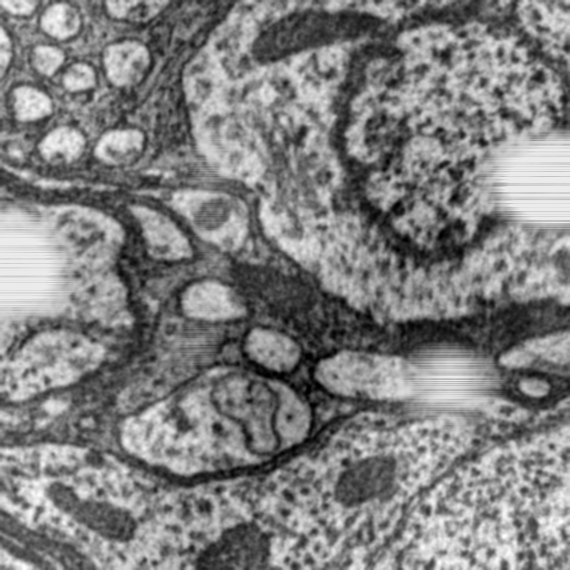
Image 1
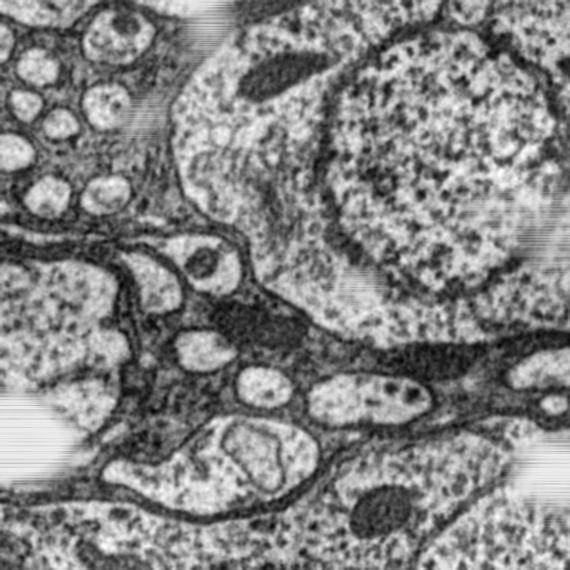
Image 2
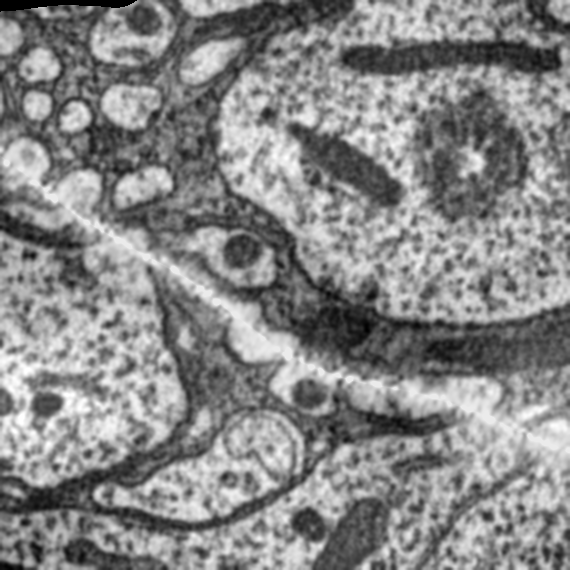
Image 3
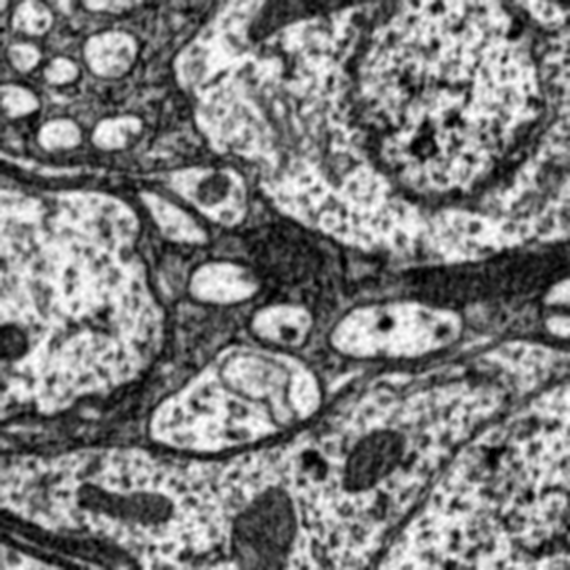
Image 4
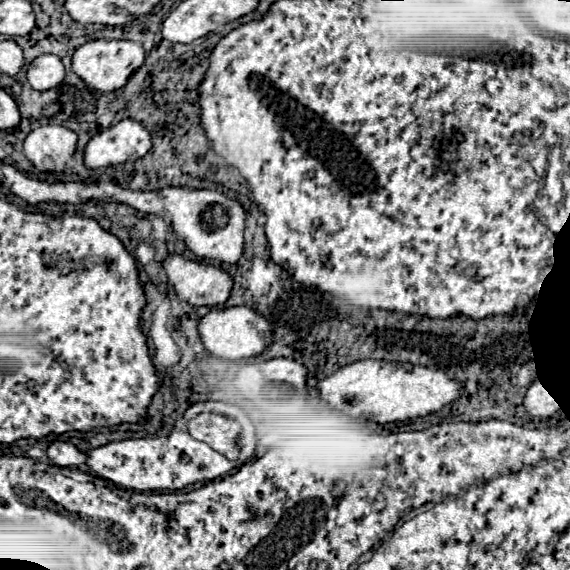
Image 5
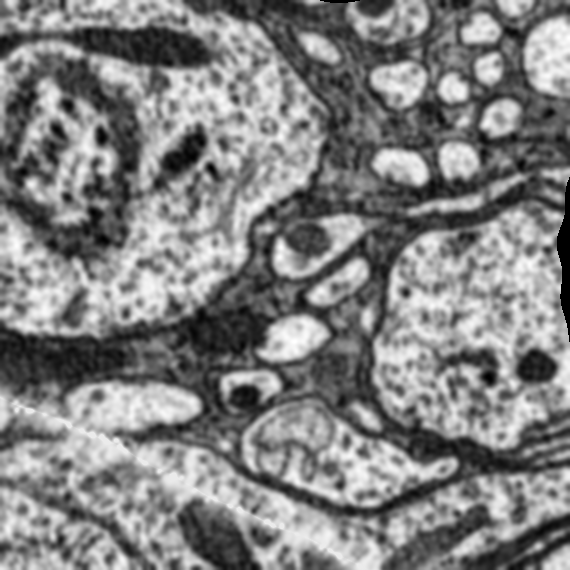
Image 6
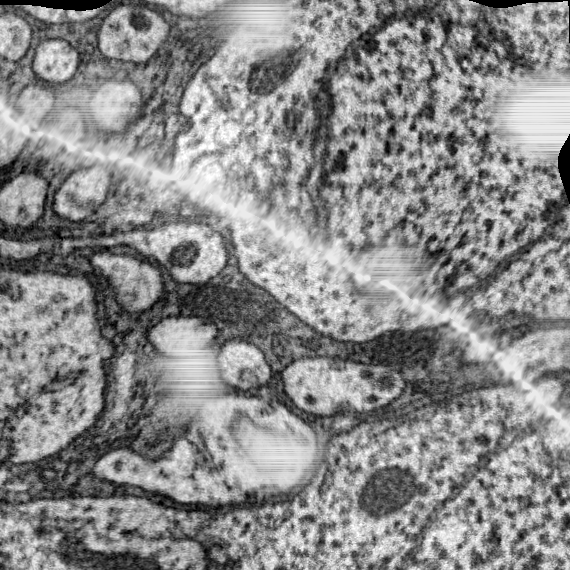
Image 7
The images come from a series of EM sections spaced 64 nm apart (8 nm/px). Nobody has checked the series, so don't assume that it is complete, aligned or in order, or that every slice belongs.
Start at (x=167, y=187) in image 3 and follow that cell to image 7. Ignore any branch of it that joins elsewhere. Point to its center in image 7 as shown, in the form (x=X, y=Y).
(x=81, y=194)

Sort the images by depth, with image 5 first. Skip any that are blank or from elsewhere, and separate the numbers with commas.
5, 3, 6, 4, 1, 2, 7

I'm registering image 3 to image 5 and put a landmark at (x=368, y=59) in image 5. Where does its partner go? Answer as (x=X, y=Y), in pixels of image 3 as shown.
(x=381, y=77)

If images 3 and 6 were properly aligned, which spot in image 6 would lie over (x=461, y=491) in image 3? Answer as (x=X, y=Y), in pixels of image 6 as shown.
(x=104, y=510)

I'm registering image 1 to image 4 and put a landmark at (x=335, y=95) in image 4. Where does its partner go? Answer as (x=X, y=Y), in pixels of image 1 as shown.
(x=335, y=128)

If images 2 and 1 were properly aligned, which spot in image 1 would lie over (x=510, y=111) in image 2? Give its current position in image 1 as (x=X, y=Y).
(x=531, y=89)

